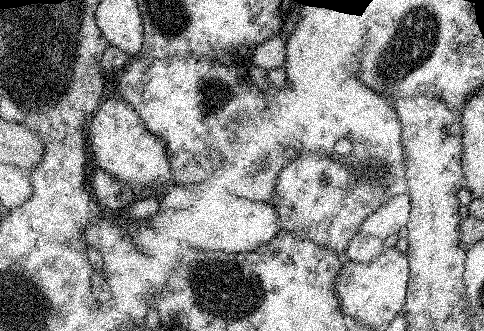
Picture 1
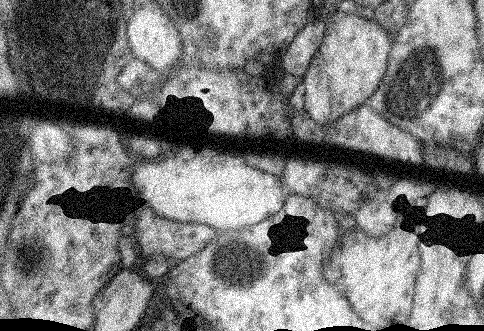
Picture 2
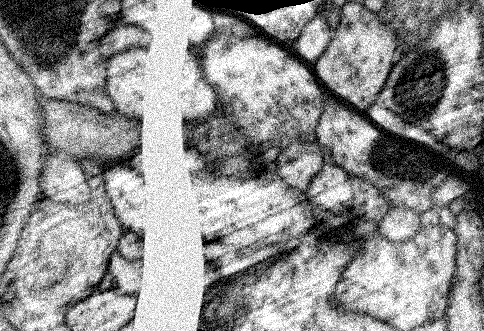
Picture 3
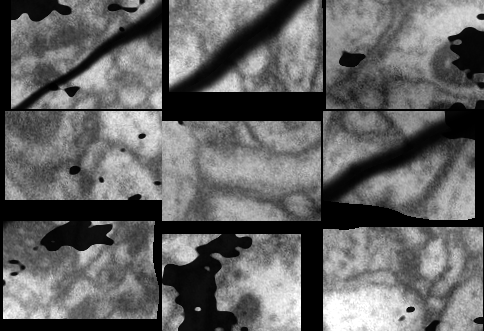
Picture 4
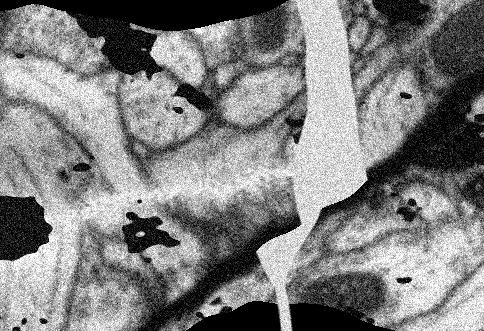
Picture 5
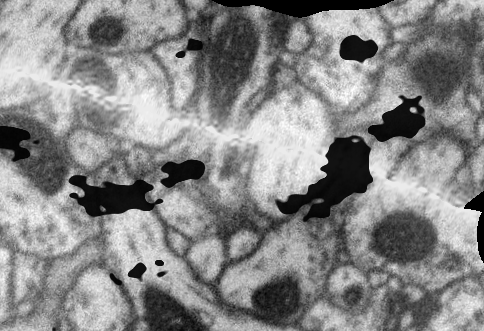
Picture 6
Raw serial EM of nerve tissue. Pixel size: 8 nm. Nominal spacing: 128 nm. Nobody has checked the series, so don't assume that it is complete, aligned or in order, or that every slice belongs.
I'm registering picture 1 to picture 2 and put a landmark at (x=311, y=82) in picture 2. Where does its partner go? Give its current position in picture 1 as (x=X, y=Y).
(x=288, y=72)

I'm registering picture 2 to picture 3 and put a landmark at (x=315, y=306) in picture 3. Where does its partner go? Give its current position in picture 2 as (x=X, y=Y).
(x=289, y=292)

